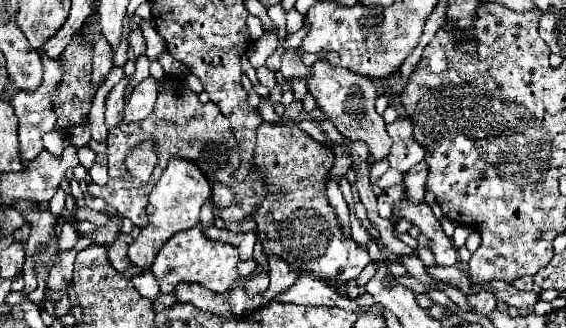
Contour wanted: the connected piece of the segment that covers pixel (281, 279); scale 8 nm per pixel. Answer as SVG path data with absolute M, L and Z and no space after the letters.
M271 255L269 257L269 289L263 293L265 299L261 299L261 307L267 307L271 301L275 301L277 295L281 295L281 291L287 291L295 281L297 281L297 273L293 273L289 269L289 265L285 261L279 261L279 257Z

